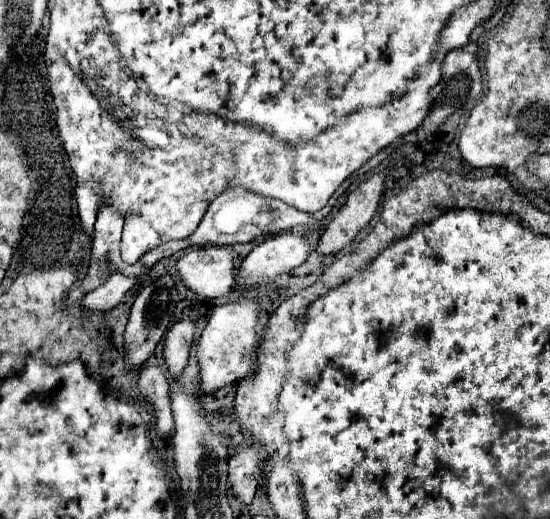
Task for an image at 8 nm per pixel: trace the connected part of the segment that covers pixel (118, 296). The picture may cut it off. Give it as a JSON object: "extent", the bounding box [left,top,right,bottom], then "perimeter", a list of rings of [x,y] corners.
{"extent":[81,273,135,311],"perimeter":[[[111,273],[103,285],[93,289],[81,299],[81,305],[91,311],[109,311],[121,303],[123,295],[133,287],[135,279],[125,277],[121,273]]]}

